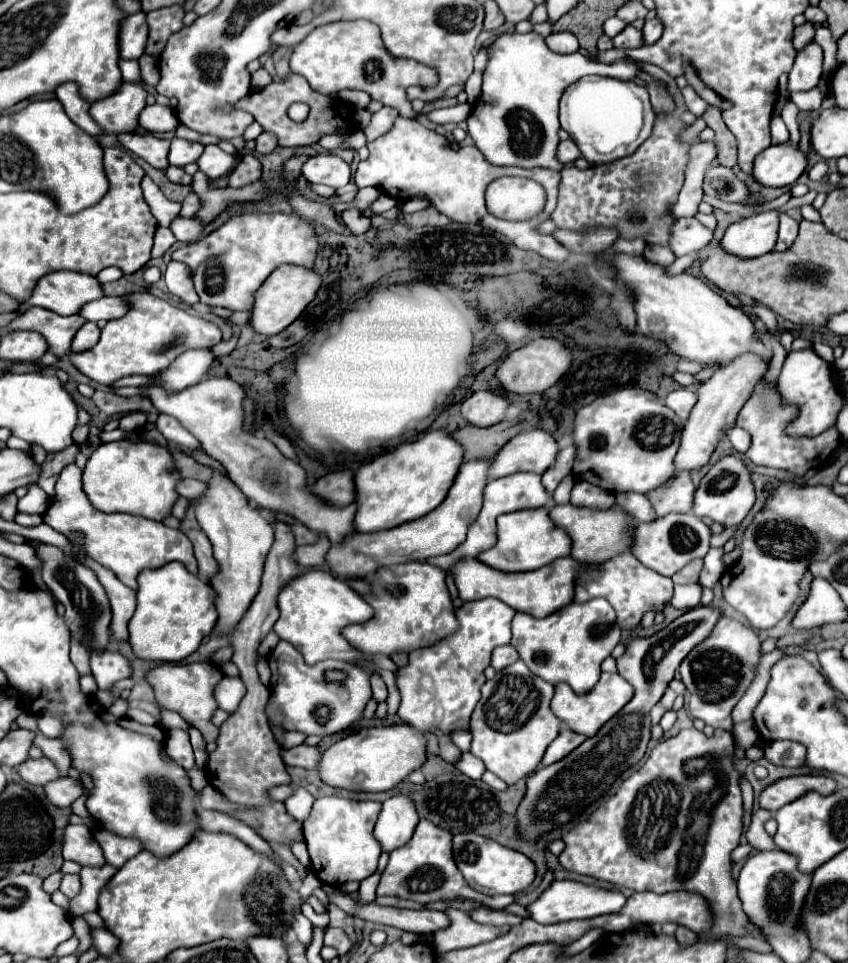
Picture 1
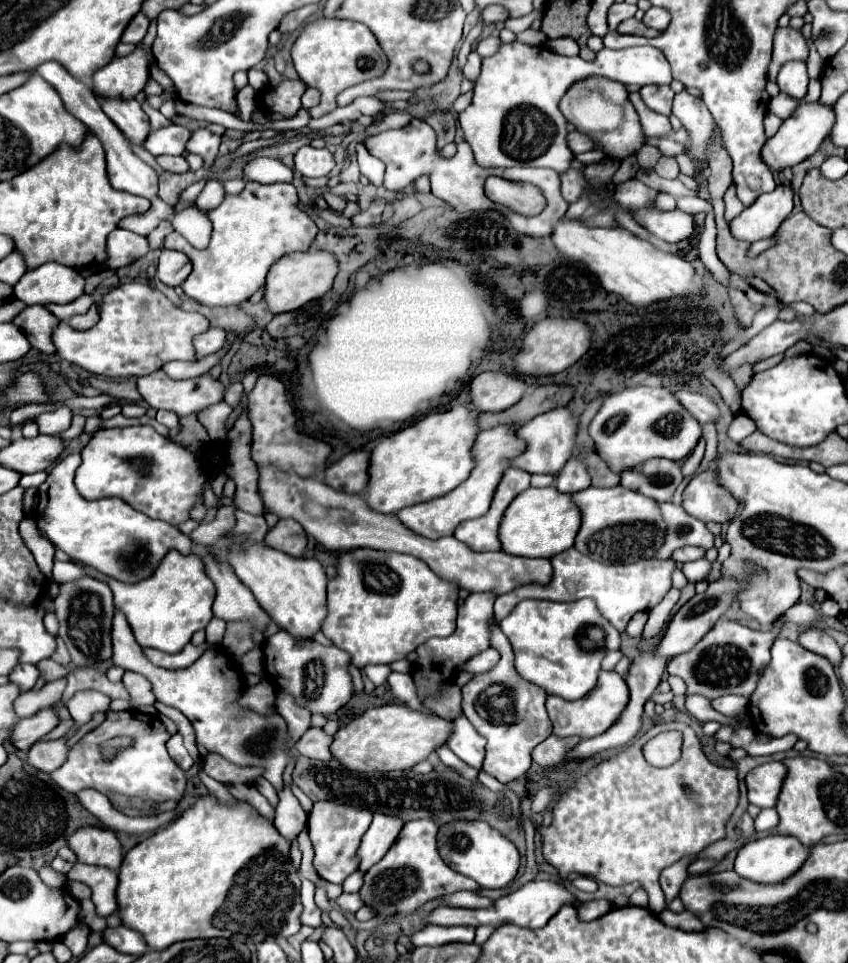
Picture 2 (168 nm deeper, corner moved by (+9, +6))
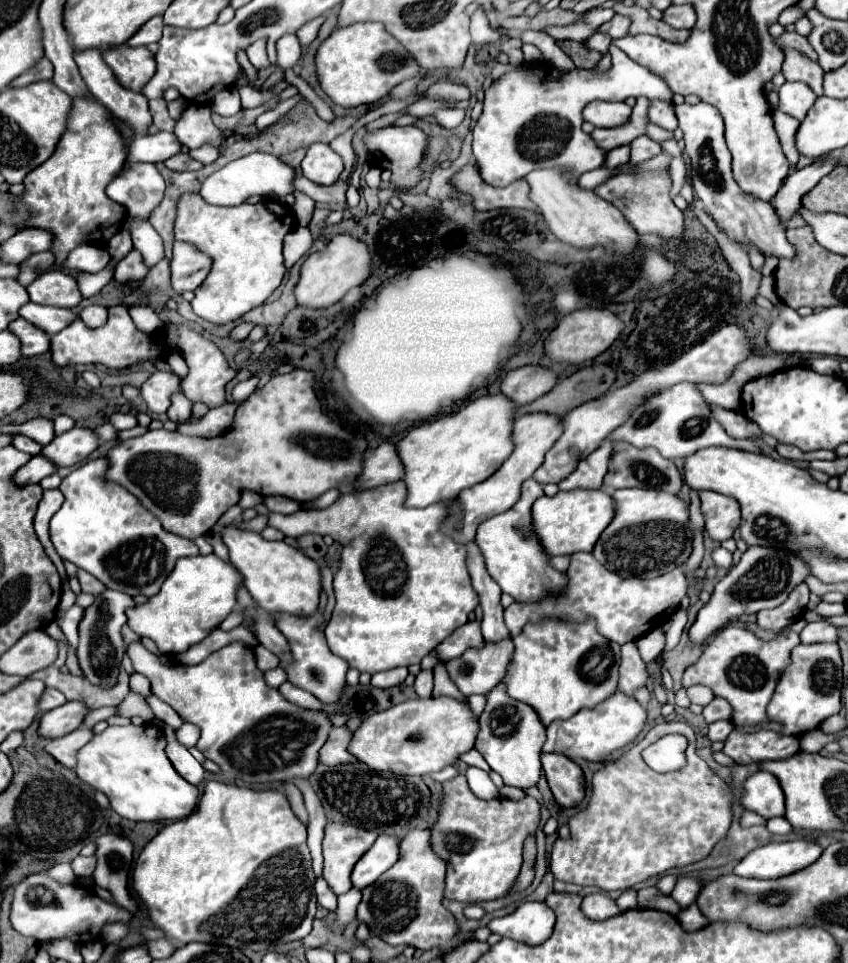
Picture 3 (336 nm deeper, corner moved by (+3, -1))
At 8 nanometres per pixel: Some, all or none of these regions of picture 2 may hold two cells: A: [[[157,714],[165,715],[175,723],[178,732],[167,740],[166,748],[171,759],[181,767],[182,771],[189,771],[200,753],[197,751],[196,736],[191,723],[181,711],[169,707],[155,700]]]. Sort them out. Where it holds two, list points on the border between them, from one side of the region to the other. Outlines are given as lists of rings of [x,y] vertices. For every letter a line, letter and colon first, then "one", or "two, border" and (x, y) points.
A: two, border (178, 731), (183, 739), (184, 746), (193, 758)

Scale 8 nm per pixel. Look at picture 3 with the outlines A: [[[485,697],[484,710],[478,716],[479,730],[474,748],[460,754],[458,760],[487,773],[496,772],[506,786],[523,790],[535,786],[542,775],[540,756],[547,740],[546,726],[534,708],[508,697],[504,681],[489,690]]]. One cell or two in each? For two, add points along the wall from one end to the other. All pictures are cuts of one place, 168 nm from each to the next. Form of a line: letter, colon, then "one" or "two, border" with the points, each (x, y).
A: two, border (474, 746), (483, 758), (491, 770)

